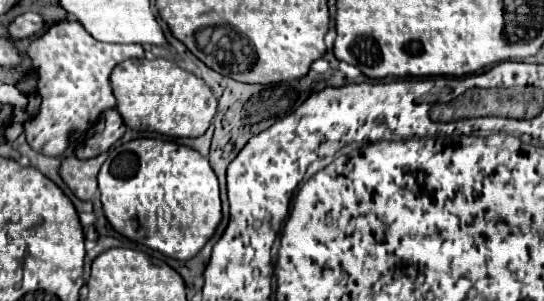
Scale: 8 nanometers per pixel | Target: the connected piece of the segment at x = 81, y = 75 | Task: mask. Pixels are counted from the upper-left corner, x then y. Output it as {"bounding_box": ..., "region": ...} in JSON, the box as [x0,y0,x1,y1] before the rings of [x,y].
{"bounding_box":[23,20,143,156],"region":[[[61,20],[29,44],[27,56],[37,70],[37,84],[41,84],[41,108],[31,122],[23,124],[25,136],[33,150],[47,156],[59,156],[69,148],[71,130],[89,130],[101,112],[115,108],[109,74],[123,60],[143,58],[143,48],[139,44],[97,42],[79,22]]]}

